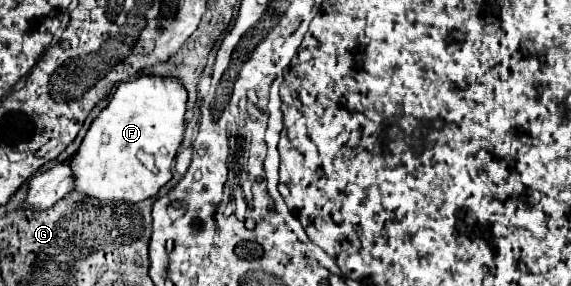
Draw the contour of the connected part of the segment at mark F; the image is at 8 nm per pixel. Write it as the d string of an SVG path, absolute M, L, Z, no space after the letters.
M141 75L133 81L121 83L113 93L109 105L91 123L79 151L71 159L75 191L81 191L99 201L131 201L139 203L157 197L159 189L173 177L173 159L185 133L185 103L187 91L181 77L175 75Z

